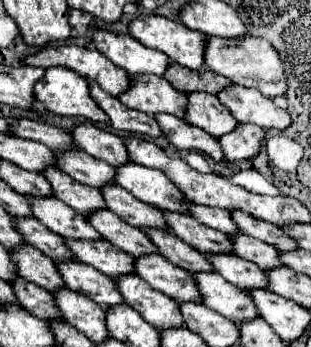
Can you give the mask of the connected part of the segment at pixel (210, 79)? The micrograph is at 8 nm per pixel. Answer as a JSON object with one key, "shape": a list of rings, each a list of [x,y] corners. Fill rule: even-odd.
{"shape":[[[173,63],[173,67],[169,67],[169,75],[165,75],[165,79],[183,93],[193,93],[193,91],[205,91],[205,93],[213,93],[217,95],[219,91],[227,89],[229,85],[233,85],[229,79],[209,71],[209,69],[201,69],[201,71],[185,71],[185,67],[177,67],[177,63]]]}

